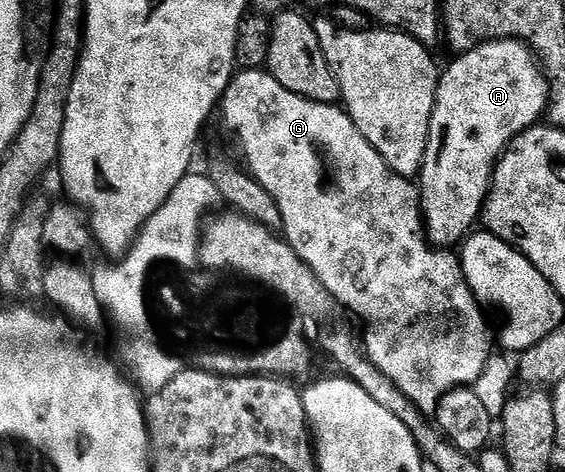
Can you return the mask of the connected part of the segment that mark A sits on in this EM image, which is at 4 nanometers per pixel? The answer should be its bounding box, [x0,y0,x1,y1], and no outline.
[419,41,549,247]

